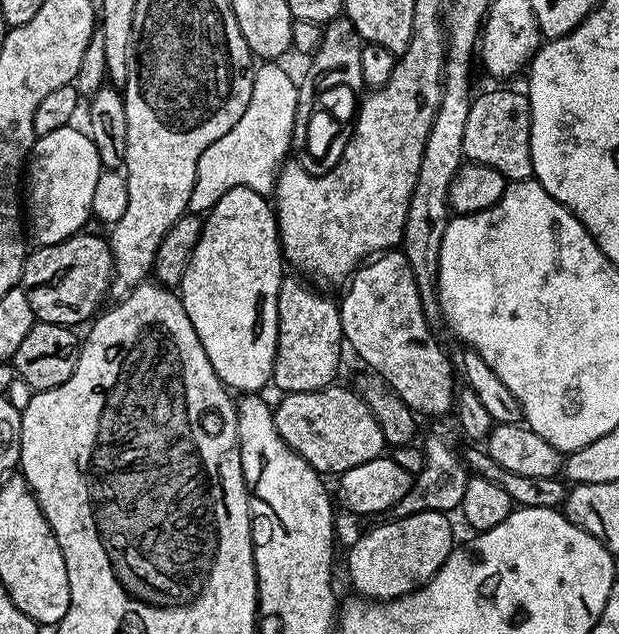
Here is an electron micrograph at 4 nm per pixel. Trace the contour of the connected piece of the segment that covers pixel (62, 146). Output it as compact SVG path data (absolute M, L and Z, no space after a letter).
M61 127L53 133L37 136L28 156L28 174L24 179L24 215L34 247L56 245L69 235L79 234L90 215L104 164L94 140L85 130L77 131L76 127Z

